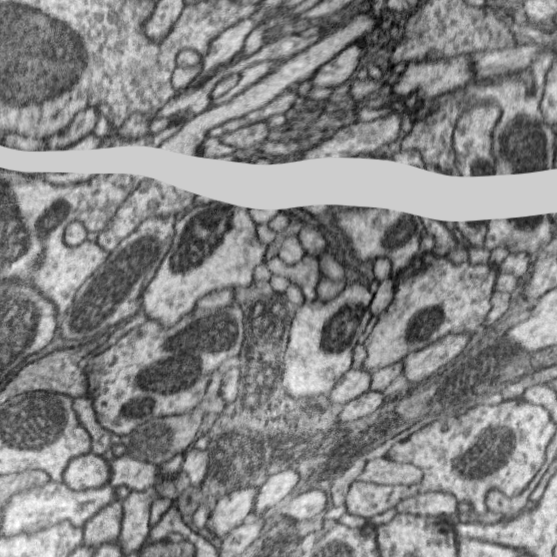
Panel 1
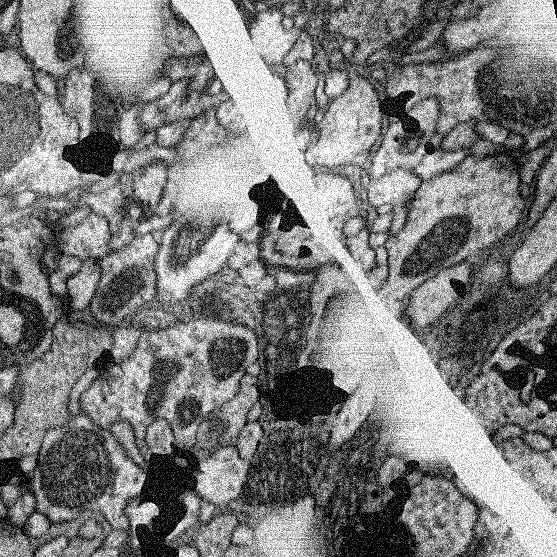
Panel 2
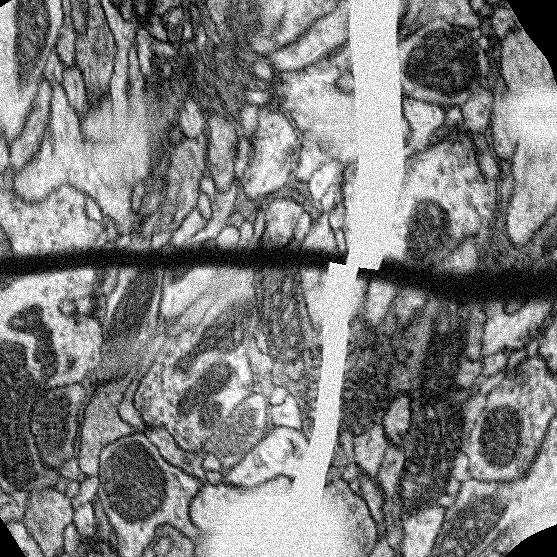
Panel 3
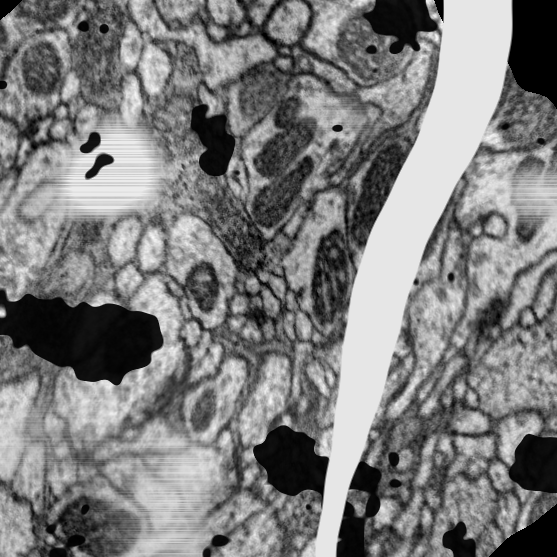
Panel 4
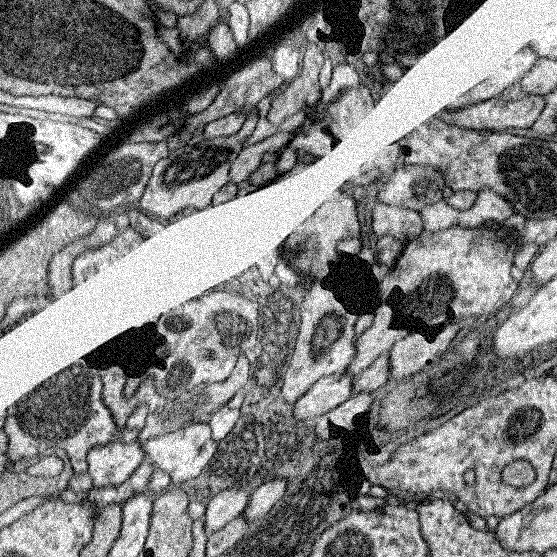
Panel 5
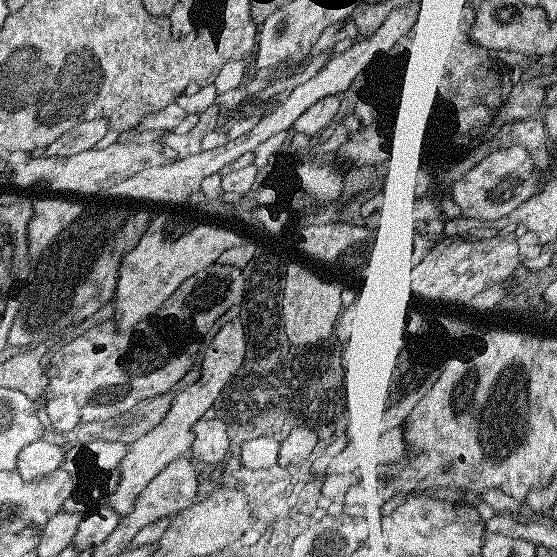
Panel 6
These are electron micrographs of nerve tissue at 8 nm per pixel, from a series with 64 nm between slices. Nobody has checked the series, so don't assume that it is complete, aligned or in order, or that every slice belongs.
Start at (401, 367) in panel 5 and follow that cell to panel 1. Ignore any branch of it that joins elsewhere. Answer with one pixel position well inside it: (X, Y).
(422, 364)

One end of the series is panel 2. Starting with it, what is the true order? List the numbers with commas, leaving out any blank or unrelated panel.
2, 5, 3, 4, 1, 6

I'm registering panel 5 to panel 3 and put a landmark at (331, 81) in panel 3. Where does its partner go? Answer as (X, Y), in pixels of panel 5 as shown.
(462, 149)

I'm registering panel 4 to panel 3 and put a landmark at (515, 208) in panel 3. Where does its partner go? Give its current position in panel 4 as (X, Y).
(32, 388)

